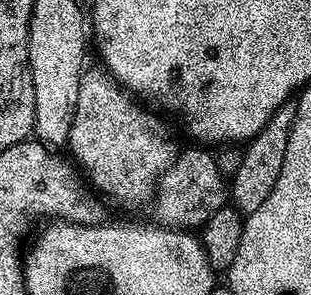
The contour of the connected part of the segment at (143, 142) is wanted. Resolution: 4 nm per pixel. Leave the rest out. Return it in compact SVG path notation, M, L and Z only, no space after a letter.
M102 67L84 71L81 90L77 90L77 114L73 114L69 149L96 193L112 196L123 204L143 204L152 199L159 177L177 159L175 140L164 117L154 114L159 115L119 87Z

